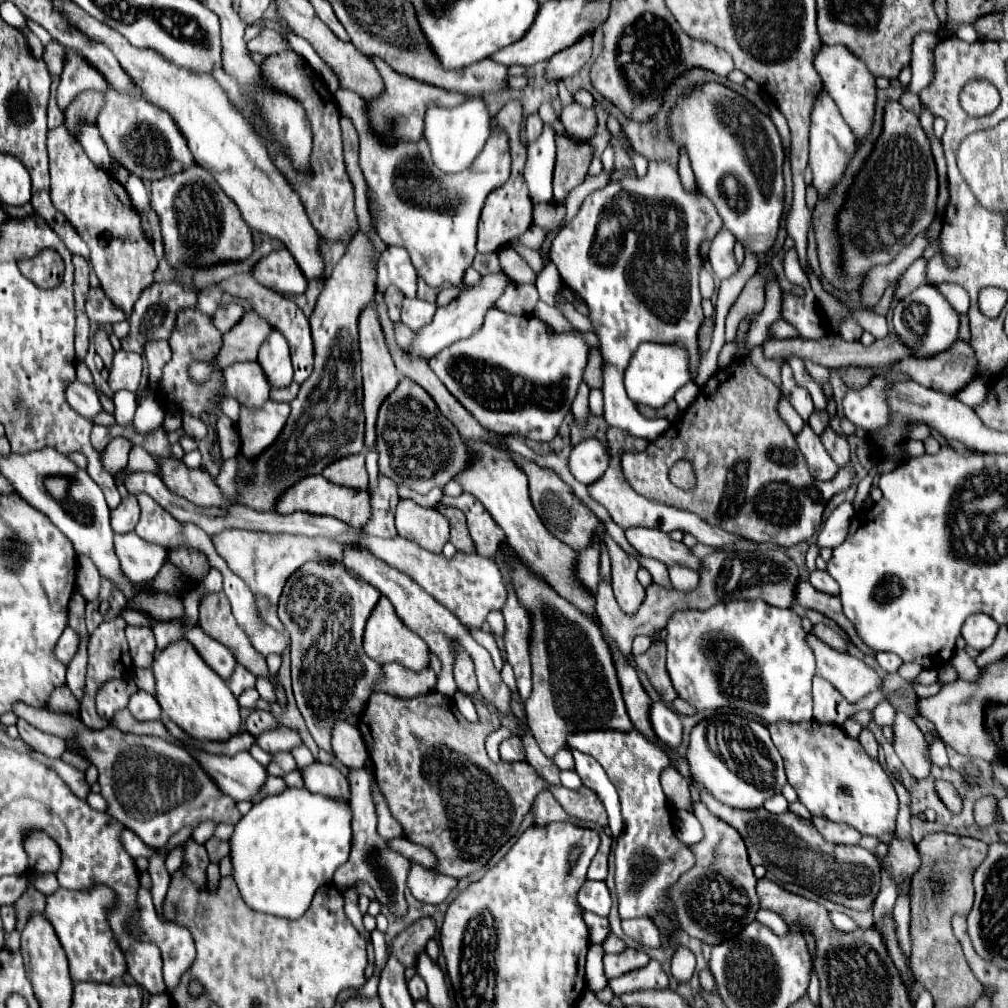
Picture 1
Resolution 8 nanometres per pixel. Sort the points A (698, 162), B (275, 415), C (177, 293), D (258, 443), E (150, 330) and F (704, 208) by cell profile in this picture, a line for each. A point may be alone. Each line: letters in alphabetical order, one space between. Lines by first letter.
A
B D
C E
F

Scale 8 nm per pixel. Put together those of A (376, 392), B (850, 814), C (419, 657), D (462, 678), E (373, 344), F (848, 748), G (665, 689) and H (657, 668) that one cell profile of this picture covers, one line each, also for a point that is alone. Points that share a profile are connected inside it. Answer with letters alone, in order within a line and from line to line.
A E
B F
C
D
G H

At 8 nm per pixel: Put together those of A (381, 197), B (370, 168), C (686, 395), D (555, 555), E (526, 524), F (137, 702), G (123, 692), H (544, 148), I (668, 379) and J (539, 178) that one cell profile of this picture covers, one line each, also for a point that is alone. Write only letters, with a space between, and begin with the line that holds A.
A B
C
D E
F
G
H J
I

